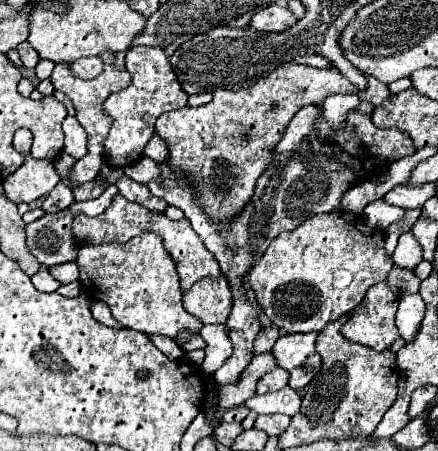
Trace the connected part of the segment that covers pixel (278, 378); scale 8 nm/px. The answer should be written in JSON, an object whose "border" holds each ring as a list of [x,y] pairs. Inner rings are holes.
{"border":[[[276,367],[272,373],[266,373],[266,377],[262,377],[262,381],[258,381],[258,395],[266,395],[272,391],[280,391],[288,387],[288,371],[282,367]]]}

